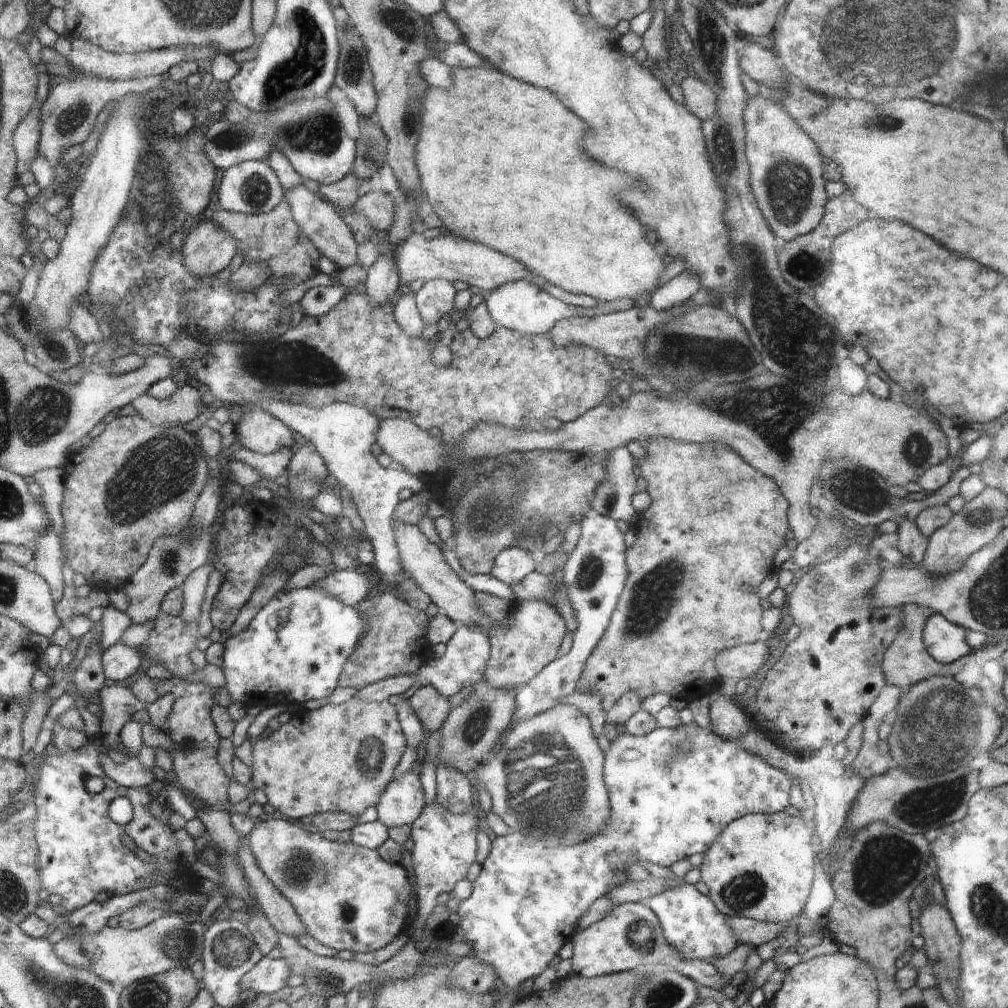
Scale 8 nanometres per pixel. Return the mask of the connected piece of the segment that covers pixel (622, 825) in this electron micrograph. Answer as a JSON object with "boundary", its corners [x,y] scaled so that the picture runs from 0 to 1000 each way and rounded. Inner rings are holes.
{"boundary":[[[675,717],[673,722],[665,722],[665,724],[653,721],[649,726],[639,730],[627,730],[623,727],[611,730],[606,735],[605,742],[601,744],[598,756],[598,775],[604,790],[605,812],[601,813],[601,817],[595,821],[595,825],[589,831],[575,835],[575,837],[569,837],[569,839],[562,839],[558,837],[558,834],[551,836],[549,831],[543,828],[537,830],[523,829],[514,823],[507,823],[506,827],[493,830],[490,835],[487,835],[486,845],[477,857],[477,864],[474,871],[469,875],[466,890],[455,894],[453,904],[458,923],[460,923],[461,934],[468,937],[470,948],[482,956],[488,956],[490,965],[496,970],[501,980],[514,980],[520,972],[534,968],[540,960],[544,960],[544,956],[552,948],[552,944],[563,935],[565,929],[569,929],[572,925],[572,918],[577,912],[577,907],[585,902],[592,891],[600,889],[607,881],[615,879],[619,873],[622,873],[621,867],[619,867],[619,859],[629,856],[631,851],[637,851],[637,853],[653,857],[653,859],[667,859],[669,855],[673,855],[677,851],[685,851],[687,847],[700,846],[706,835],[714,829],[714,825],[728,813],[744,807],[773,807],[778,805],[778,802],[782,800],[782,786],[784,786],[784,774],[782,774],[779,766],[764,760],[764,757],[758,756],[754,750],[744,748],[743,744],[738,744],[737,739],[733,738],[733,734],[718,734],[712,728],[708,728],[704,722],[694,722],[690,717]]]}

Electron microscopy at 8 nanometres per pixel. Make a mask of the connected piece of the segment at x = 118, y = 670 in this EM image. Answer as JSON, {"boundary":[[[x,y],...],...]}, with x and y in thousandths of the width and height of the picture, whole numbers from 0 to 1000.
{"boundary":[[[119,637],[108,643],[103,649],[105,671],[109,675],[117,677],[125,675],[125,673],[133,671],[135,667],[142,665],[143,656],[143,649],[138,642],[129,643],[129,641]]]}

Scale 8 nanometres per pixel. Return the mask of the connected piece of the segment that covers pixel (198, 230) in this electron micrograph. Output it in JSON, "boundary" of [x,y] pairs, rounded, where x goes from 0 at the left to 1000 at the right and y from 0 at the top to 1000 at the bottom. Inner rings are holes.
{"boundary":[[[212,214],[208,218],[200,218],[188,230],[182,245],[187,264],[200,278],[214,276],[215,272],[224,268],[232,260],[232,253],[236,248],[230,232],[226,232],[211,218]]]}

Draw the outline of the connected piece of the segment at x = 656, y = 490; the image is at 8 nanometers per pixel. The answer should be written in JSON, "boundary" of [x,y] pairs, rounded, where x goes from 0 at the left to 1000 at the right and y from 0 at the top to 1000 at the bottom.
{"boundary":[[[663,434],[645,435],[640,443],[640,452],[635,456],[635,471],[643,478],[642,488],[647,498],[645,504],[641,504],[641,508],[634,510],[629,521],[631,536],[625,542],[625,577],[621,577],[621,589],[617,589],[617,597],[612,597],[613,609],[609,609],[609,613],[604,617],[604,623],[581,657],[580,667],[571,681],[571,687],[593,688],[597,692],[597,702],[601,706],[621,687],[631,687],[636,695],[647,688],[659,688],[680,696],[714,685],[717,672],[712,669],[708,661],[708,653],[715,646],[730,643],[735,639],[756,638],[763,629],[758,620],[760,597],[756,597],[756,591],[752,589],[752,581],[758,577],[762,569],[773,566],[772,557],[776,550],[774,546],[780,542],[782,537],[780,534],[784,534],[786,527],[782,513],[784,497],[775,489],[772,478],[764,474],[763,470],[756,470],[751,464],[745,463],[718,438],[690,440]]]}

